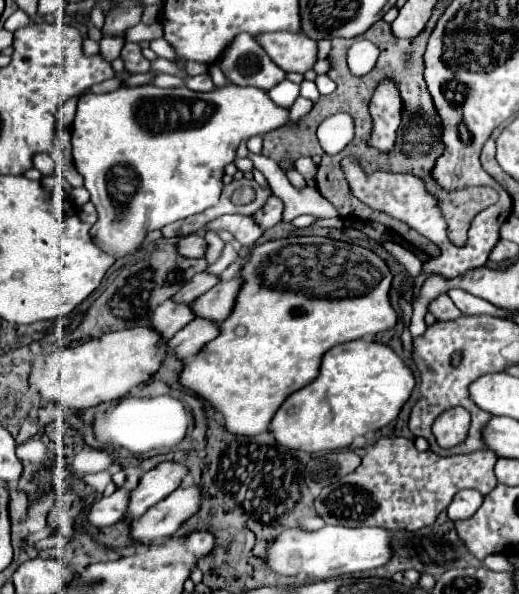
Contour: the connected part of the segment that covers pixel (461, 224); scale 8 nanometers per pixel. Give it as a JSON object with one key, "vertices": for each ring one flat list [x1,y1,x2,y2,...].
{"vertices":[[437,187,433,193,439,199,439,209,447,221,447,235,453,245,465,245,473,215,497,201,497,191,489,187,473,187,473,191,461,193,447,193]]}

